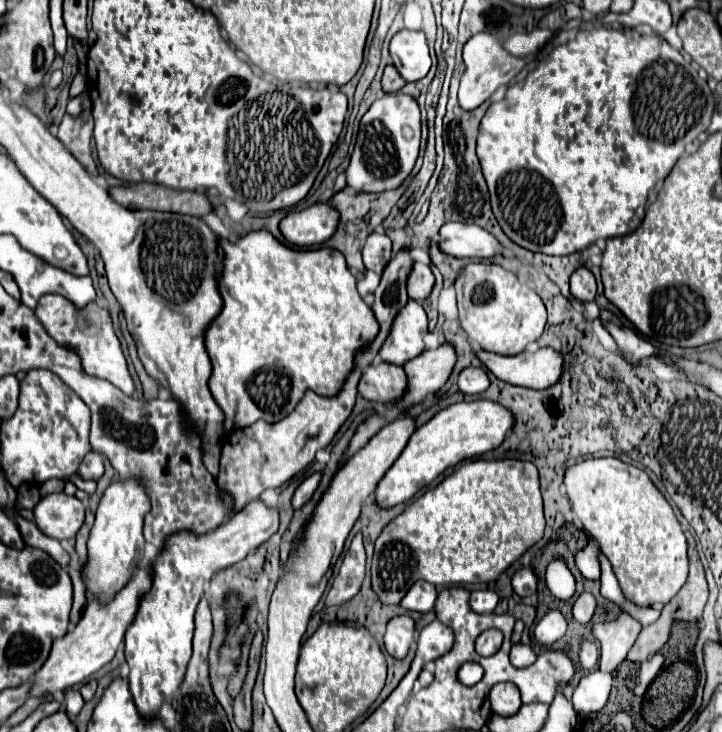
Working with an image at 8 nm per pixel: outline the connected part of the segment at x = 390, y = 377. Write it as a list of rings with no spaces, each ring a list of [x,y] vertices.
[[[389,362],[367,366],[359,380],[359,394],[379,404],[399,400],[405,390],[407,390],[405,370]]]

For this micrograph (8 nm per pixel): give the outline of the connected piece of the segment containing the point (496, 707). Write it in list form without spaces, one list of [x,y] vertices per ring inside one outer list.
[[[495,684],[495,688],[489,694],[491,710],[497,714],[515,714],[521,708],[519,688],[515,684]]]

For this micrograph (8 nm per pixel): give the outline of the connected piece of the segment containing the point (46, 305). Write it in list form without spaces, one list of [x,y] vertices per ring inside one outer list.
[[[45,294],[45,296],[41,296],[41,300],[35,308],[35,316],[41,320],[41,324],[47,328],[49,336],[57,344],[79,350],[79,356],[83,360],[83,370],[89,376],[109,380],[111,384],[121,388],[127,396],[135,394],[135,384],[133,384],[133,378],[129,374],[123,350],[121,350],[121,342],[115,336],[109,310],[105,310],[97,302],[89,302],[85,308],[77,308],[71,300],[59,296],[59,294]]]

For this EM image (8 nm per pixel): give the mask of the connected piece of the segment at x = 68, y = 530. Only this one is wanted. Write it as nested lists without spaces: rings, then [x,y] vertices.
[[[47,494],[33,508],[35,524],[45,536],[57,540],[75,538],[77,530],[85,520],[85,508],[75,496],[67,494]]]

